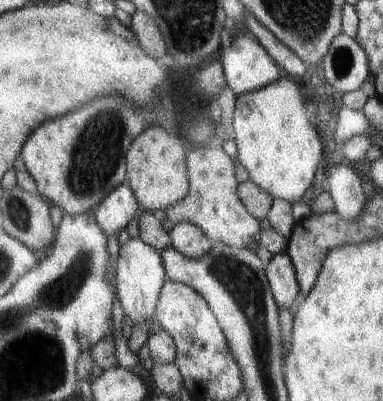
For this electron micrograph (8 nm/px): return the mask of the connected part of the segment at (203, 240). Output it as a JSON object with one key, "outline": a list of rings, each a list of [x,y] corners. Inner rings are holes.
{"outline":[[[191,221],[175,224],[170,234],[173,245],[191,259],[205,257],[214,246],[212,239],[203,231],[203,228]]]}

